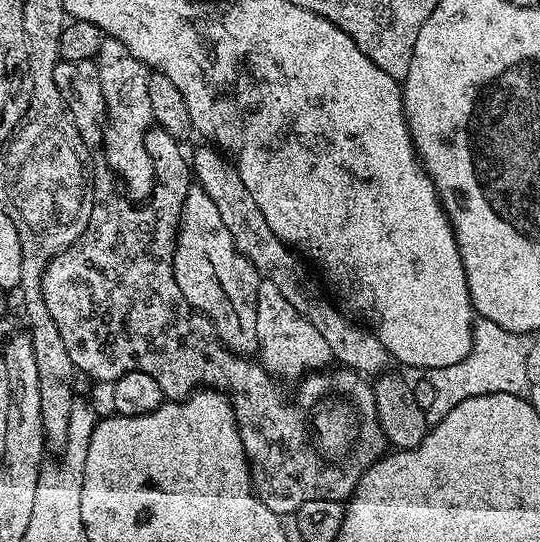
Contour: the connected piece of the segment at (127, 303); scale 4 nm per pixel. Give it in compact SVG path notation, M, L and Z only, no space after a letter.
M157 129L150 138L156 177L152 197L143 204L97 201L94 211L97 223L121 218L128 222L128 226L122 227L120 234L89 228L73 246L66 247L59 256L50 260L42 276L42 296L46 300L46 308L50 308L50 316L54 316L54 324L58 324L58 332L62 332L66 352L70 352L70 360L76 370L86 372L97 382L113 383L126 372L137 370L150 372L150 376L158 380L158 385L168 400L189 398L201 388L218 390L225 394L232 403L232 411L240 429L242 444L252 471L252 487L262 504L270 508L270 512L292 516L308 500L344 502L351 498L358 480L372 467L372 463L386 454L384 434L375 416L373 383L363 381L366 383L363 384L357 401L358 428L355 443L350 450L352 459L341 466L327 466L310 441L306 419L296 410L292 410L292 400L289 395L284 395L285 387L259 361L245 360L228 349L218 336L212 321L188 303L186 296L182 296L182 288L178 288L174 280L172 251L176 245L176 234L180 231L180 217L186 204L186 192L190 192L194 185L189 155L186 150L184 154L180 146L183 145L177 138L170 136L170 132Z

